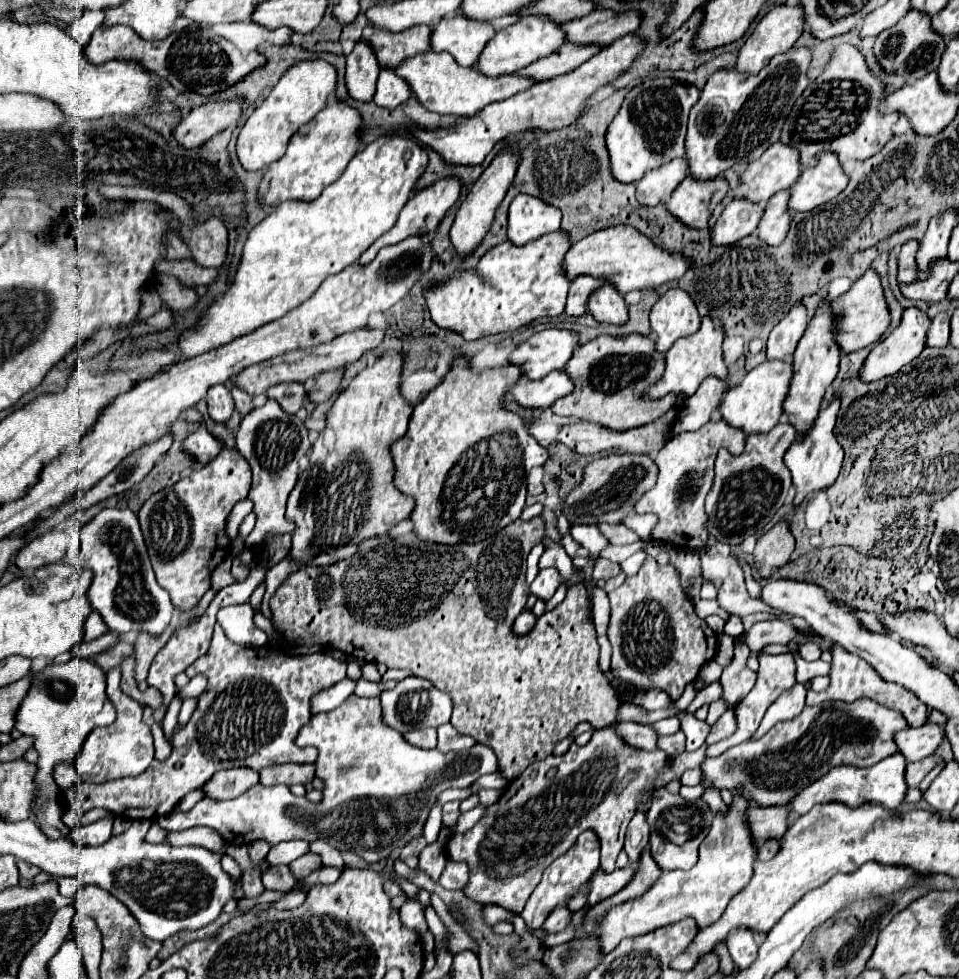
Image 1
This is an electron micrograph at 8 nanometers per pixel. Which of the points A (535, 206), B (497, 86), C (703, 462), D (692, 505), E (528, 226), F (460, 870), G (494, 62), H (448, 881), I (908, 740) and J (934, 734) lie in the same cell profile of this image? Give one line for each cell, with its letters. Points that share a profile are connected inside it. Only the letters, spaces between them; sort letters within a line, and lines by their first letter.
A E
B
C D
F H
G
I J

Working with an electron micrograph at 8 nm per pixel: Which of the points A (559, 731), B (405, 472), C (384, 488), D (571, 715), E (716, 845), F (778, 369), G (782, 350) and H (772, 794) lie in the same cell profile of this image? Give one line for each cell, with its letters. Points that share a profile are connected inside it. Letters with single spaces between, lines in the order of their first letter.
A D
B
C
E
F
G
H

